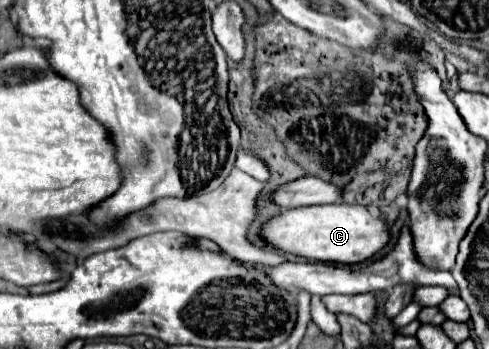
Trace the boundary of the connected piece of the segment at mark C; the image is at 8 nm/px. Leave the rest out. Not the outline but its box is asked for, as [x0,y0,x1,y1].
[258,204,390,264]

